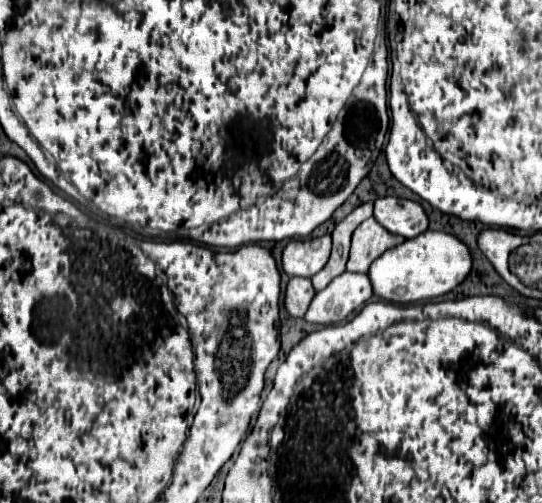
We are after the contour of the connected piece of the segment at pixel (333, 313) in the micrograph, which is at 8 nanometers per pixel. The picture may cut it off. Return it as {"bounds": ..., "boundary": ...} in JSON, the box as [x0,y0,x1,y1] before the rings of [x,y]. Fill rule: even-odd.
{"bounds":[303,272,373,324],"boundary":[[[343,272],[327,288],[315,294],[303,318],[311,324],[339,324],[361,308],[371,296],[373,290],[367,274]]]}

